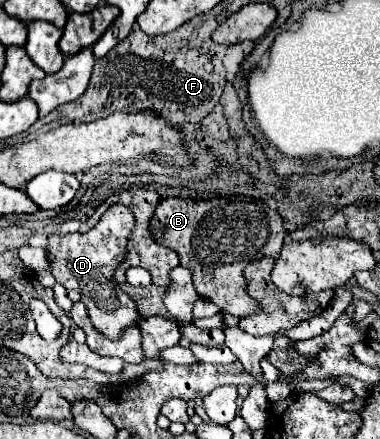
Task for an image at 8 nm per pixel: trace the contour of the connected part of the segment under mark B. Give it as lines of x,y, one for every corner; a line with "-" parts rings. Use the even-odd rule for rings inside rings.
161,200
151,222
149,232
153,232
153,240
161,246
167,246
179,254
181,266
193,270
193,284
197,288
197,294
201,298
211,300
217,304
225,314
245,318
251,314
257,314
261,310
261,304
253,300
247,294
247,284
243,278
243,268
253,262
261,260
265,256
279,256
285,230
283,230
283,218
279,212
269,204
257,204
253,200

